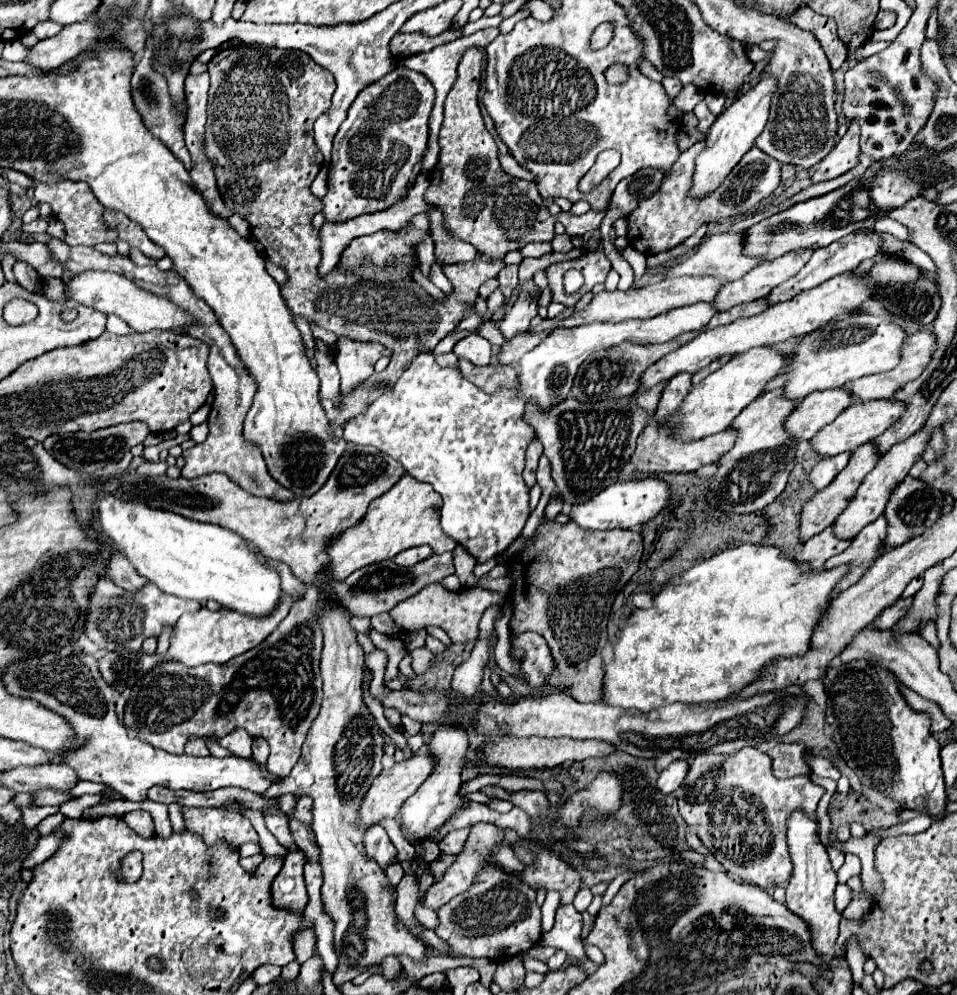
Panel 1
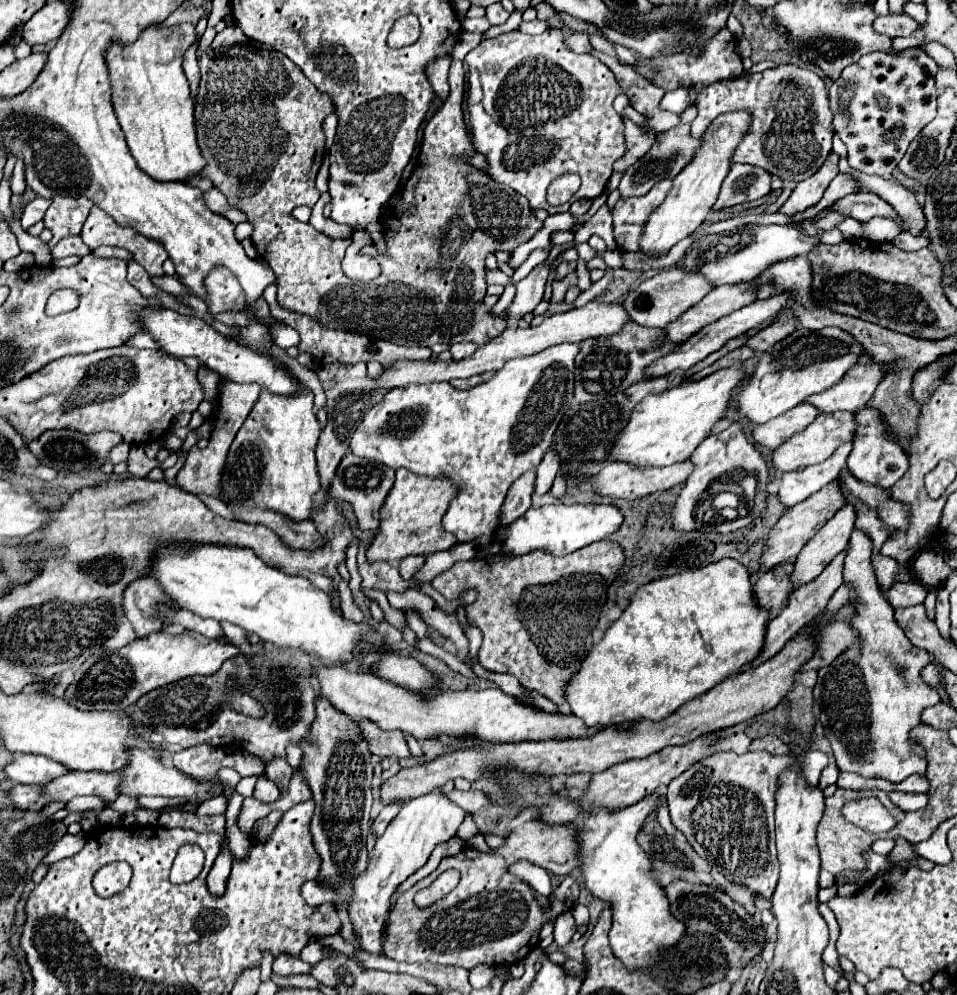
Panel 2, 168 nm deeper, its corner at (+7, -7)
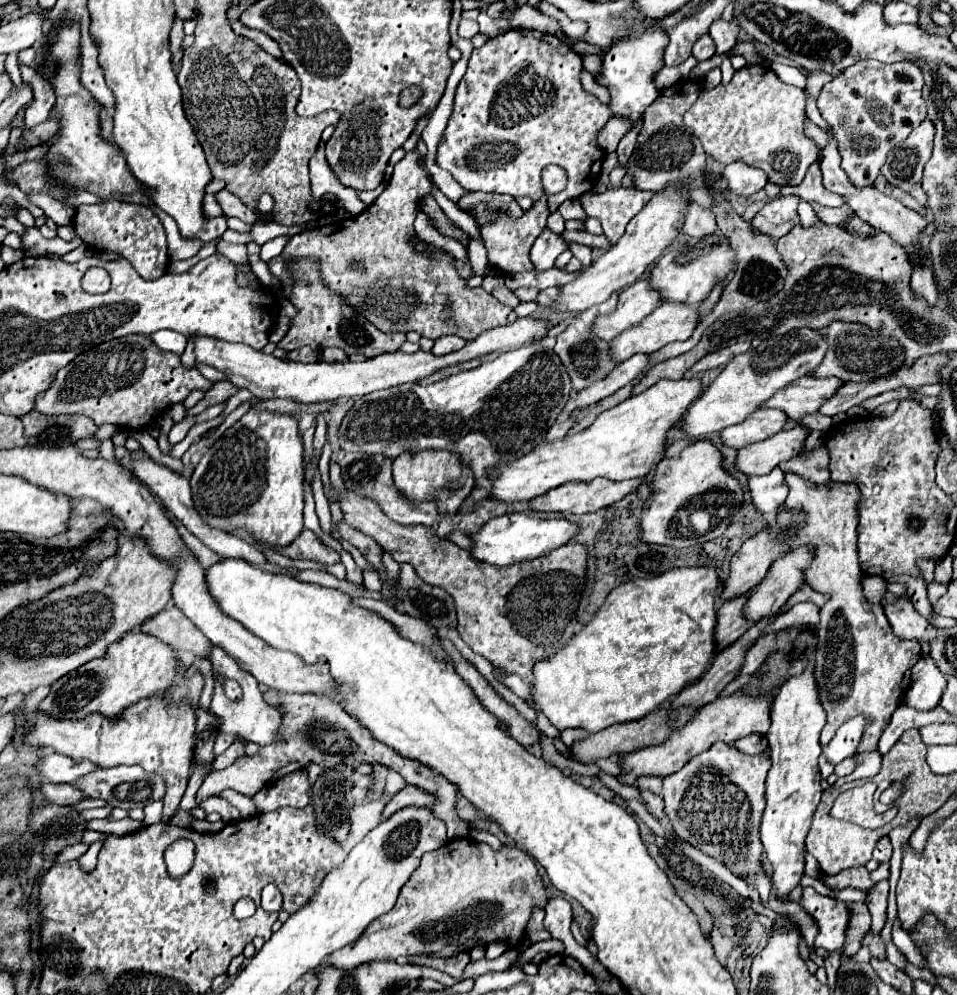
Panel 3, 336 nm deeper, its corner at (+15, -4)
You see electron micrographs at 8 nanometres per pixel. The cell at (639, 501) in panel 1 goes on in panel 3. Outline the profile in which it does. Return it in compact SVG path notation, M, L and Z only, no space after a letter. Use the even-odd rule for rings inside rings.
M508 512L504 516L492 518L488 520L488 524L484 524L478 532L470 534L470 556L474 560L480 560L484 564L494 564L494 566L512 566L516 562L528 562L534 558L540 558L564 544L568 544L572 540L572 536L576 534L576 524L568 522L568 520L542 520L536 518L532 512Z

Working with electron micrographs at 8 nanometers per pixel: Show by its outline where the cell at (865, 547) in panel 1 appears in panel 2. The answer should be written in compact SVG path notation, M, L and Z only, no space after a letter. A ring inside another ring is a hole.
M842 551L840 555L836 555L836 557L828 563L828 567L826 567L816 579L812 579L810 583L804 583L802 587L798 587L798 589L792 593L792 597L790 597L790 601L788 601L788 607L786 607L778 617L774 617L774 619L768 623L766 643L764 643L764 649L762 649L760 657L758 657L754 663L750 663L748 667L744 667L744 671L750 669L750 667L756 667L756 665L764 663L766 659L770 659L772 655L776 655L776 653L786 645L786 641L790 641L790 637L794 637L808 621L812 621L818 613L822 613L822 611L826 609L826 605L828 605L830 597L834 595L834 591L844 583L844 575L842 575L842 573L844 573L844 555L846 555L846 551Z

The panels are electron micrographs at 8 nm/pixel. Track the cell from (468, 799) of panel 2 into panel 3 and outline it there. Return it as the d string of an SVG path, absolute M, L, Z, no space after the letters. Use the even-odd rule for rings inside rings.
M406 786L404 790L400 790L384 808L384 814L382 818L390 818L394 812L406 808L406 806L430 806L434 804L432 796L422 792L420 788L412 788L412 786Z

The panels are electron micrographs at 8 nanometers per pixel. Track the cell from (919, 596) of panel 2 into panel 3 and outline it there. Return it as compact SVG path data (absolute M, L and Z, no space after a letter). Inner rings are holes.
M862 576L862 588L868 602L880 602L886 592L886 580L880 576Z

